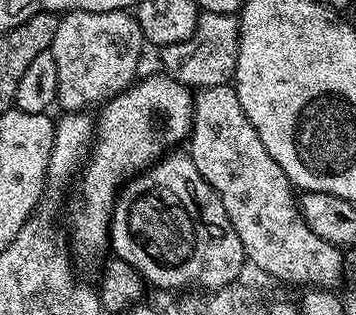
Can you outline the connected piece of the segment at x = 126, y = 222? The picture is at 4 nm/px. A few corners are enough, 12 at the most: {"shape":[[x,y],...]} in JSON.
{"shape":[[175,149],[130,176],[110,250],[144,284],[232,286],[221,197]]}

